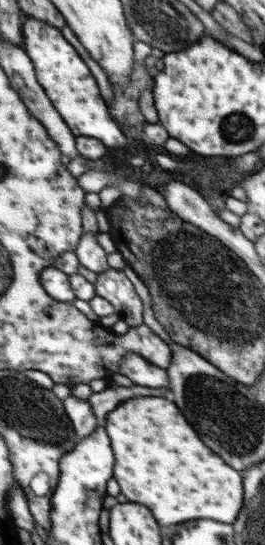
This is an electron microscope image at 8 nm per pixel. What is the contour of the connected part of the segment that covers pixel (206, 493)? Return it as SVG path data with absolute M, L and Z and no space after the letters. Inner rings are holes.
M155 396L127 400L107 414L105 430L115 452L115 480L119 482L120 492L127 496L129 502L145 504L159 524L171 526L197 518L209 518L225 524L233 524L237 520L243 506L241 474L199 440L191 424L173 402Z

